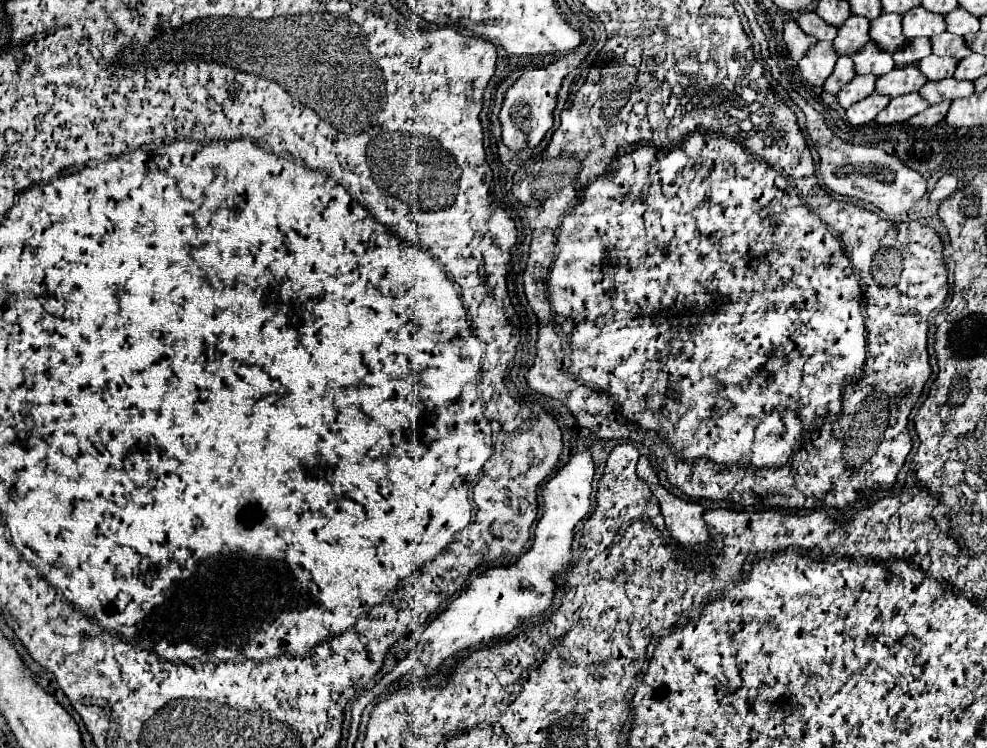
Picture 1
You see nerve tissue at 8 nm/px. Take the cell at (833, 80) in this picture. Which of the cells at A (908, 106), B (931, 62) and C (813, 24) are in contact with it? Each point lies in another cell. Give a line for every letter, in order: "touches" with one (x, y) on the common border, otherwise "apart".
A: apart
B: apart
C: apart

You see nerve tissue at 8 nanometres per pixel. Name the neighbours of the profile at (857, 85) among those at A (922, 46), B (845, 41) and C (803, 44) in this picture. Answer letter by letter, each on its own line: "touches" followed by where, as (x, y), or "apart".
A: apart
B: apart
C: apart

